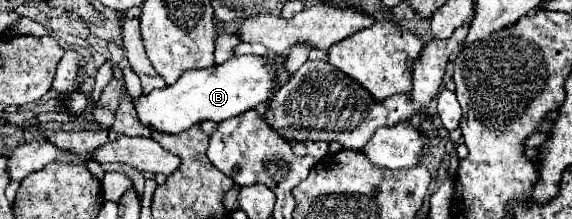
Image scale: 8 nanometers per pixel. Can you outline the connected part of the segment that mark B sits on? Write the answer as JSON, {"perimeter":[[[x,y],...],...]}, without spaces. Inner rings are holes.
{"perimeter":[[[242,55],[232,57],[222,65],[212,65],[204,69],[186,71],[180,81],[174,85],[166,85],[162,89],[154,89],[150,95],[140,95],[134,99],[134,109],[138,113],[138,119],[144,127],[156,133],[182,133],[190,129],[192,125],[198,125],[202,121],[214,121],[220,123],[224,119],[236,117],[248,109],[258,109],[258,105],[266,103],[270,99],[272,87],[282,87],[290,75],[286,73],[282,59],[262,59],[254,55]],[[274,63],[276,73],[270,73],[264,65]]]}

